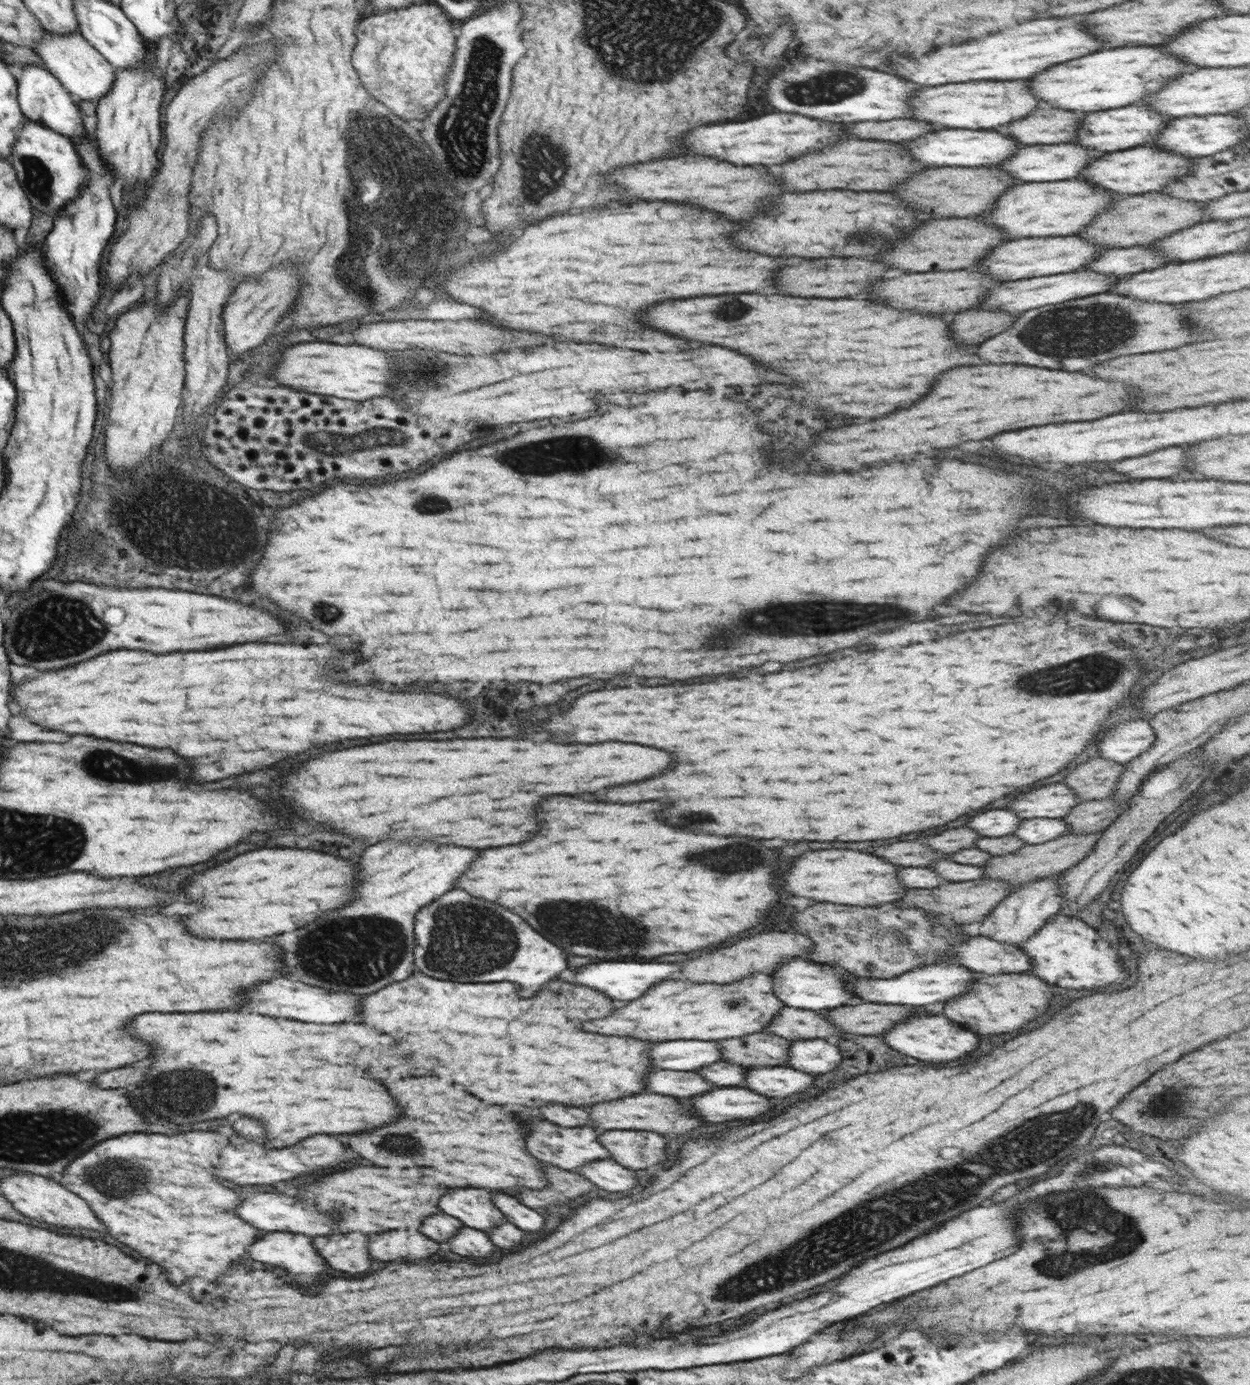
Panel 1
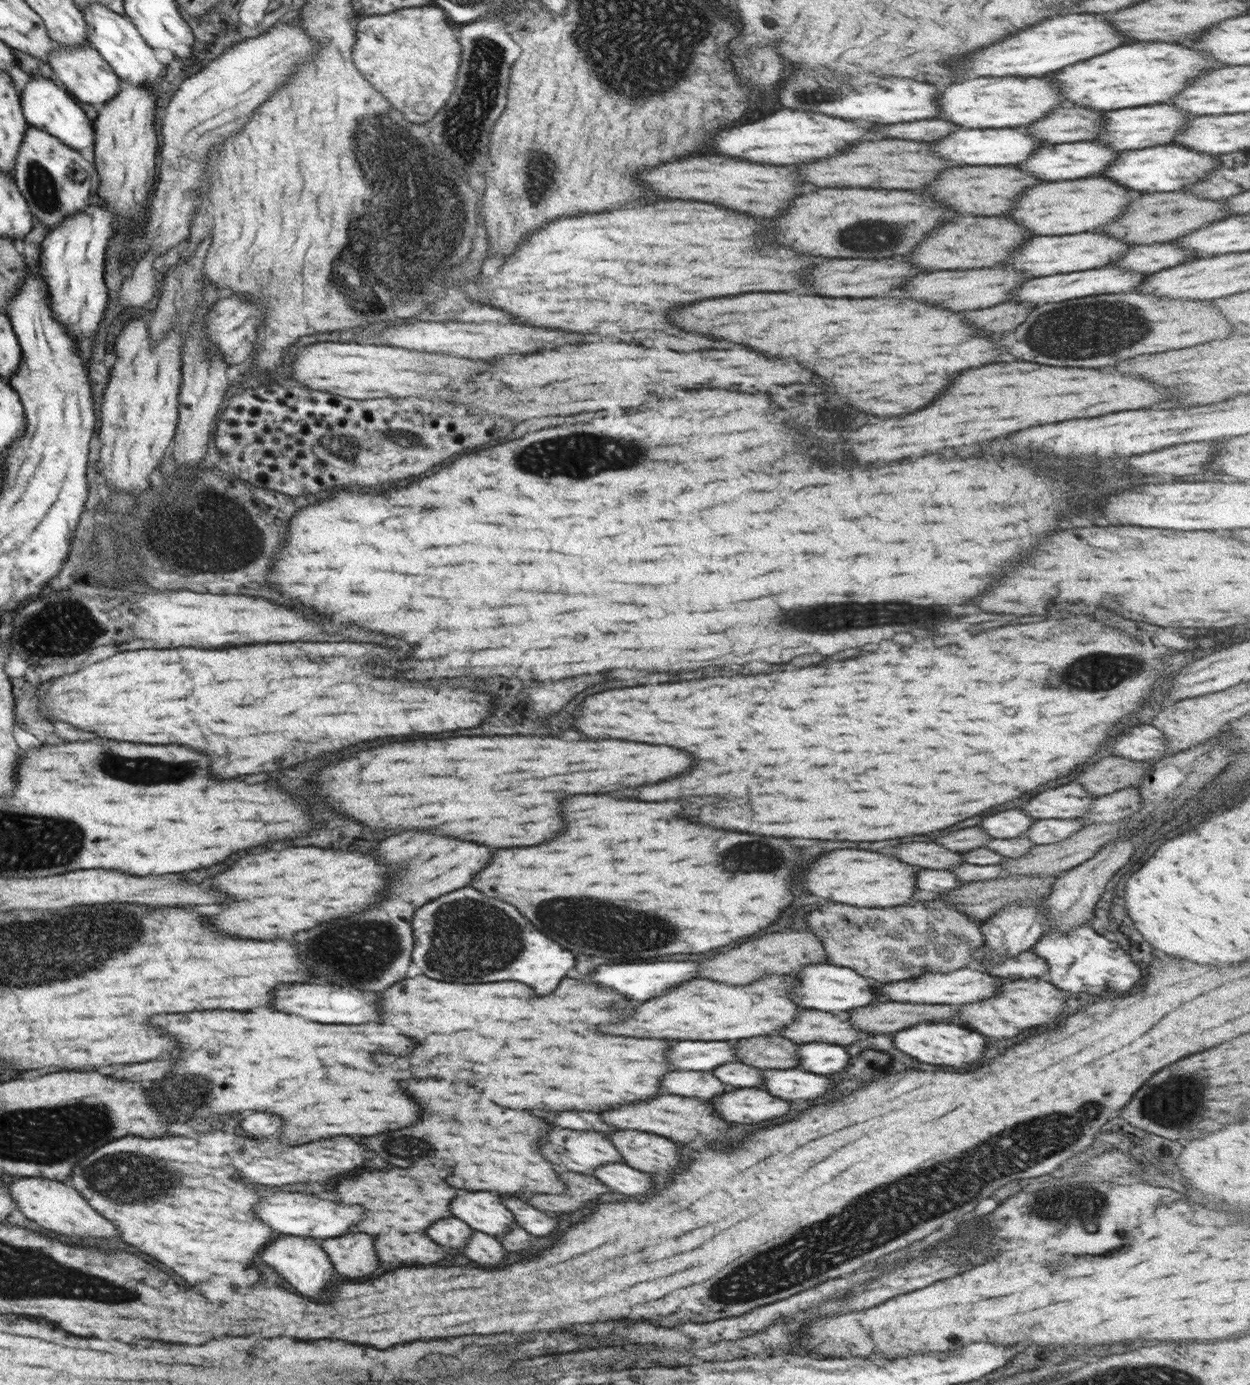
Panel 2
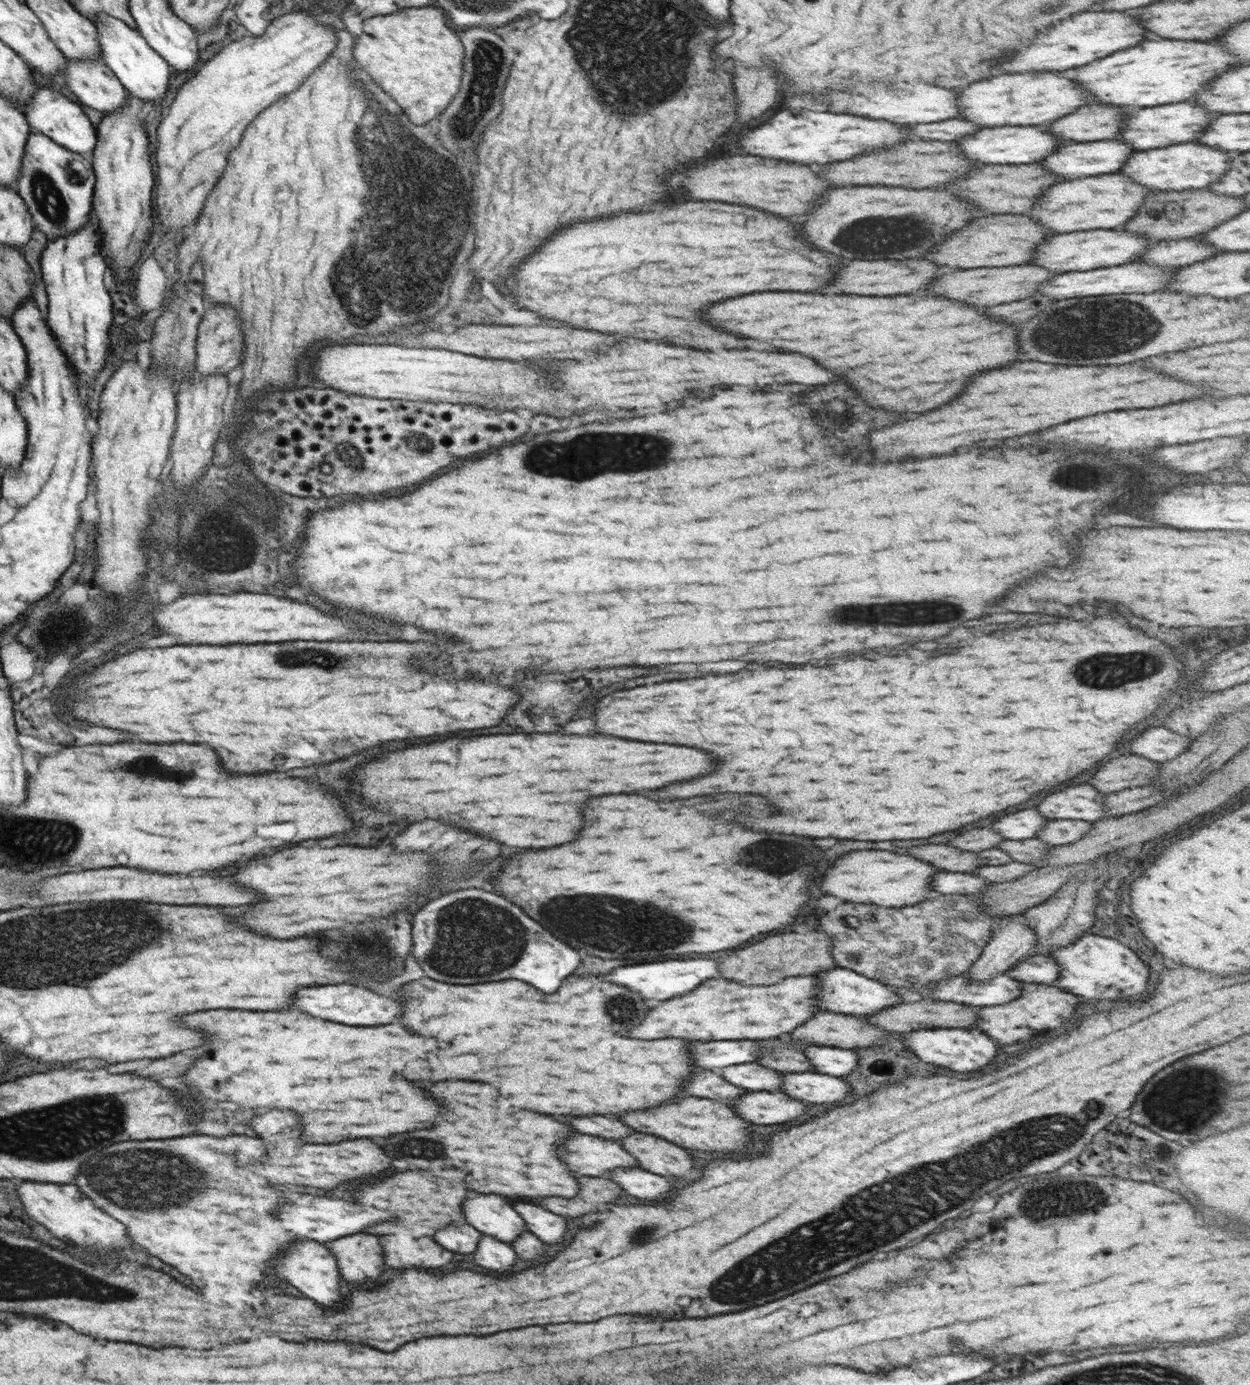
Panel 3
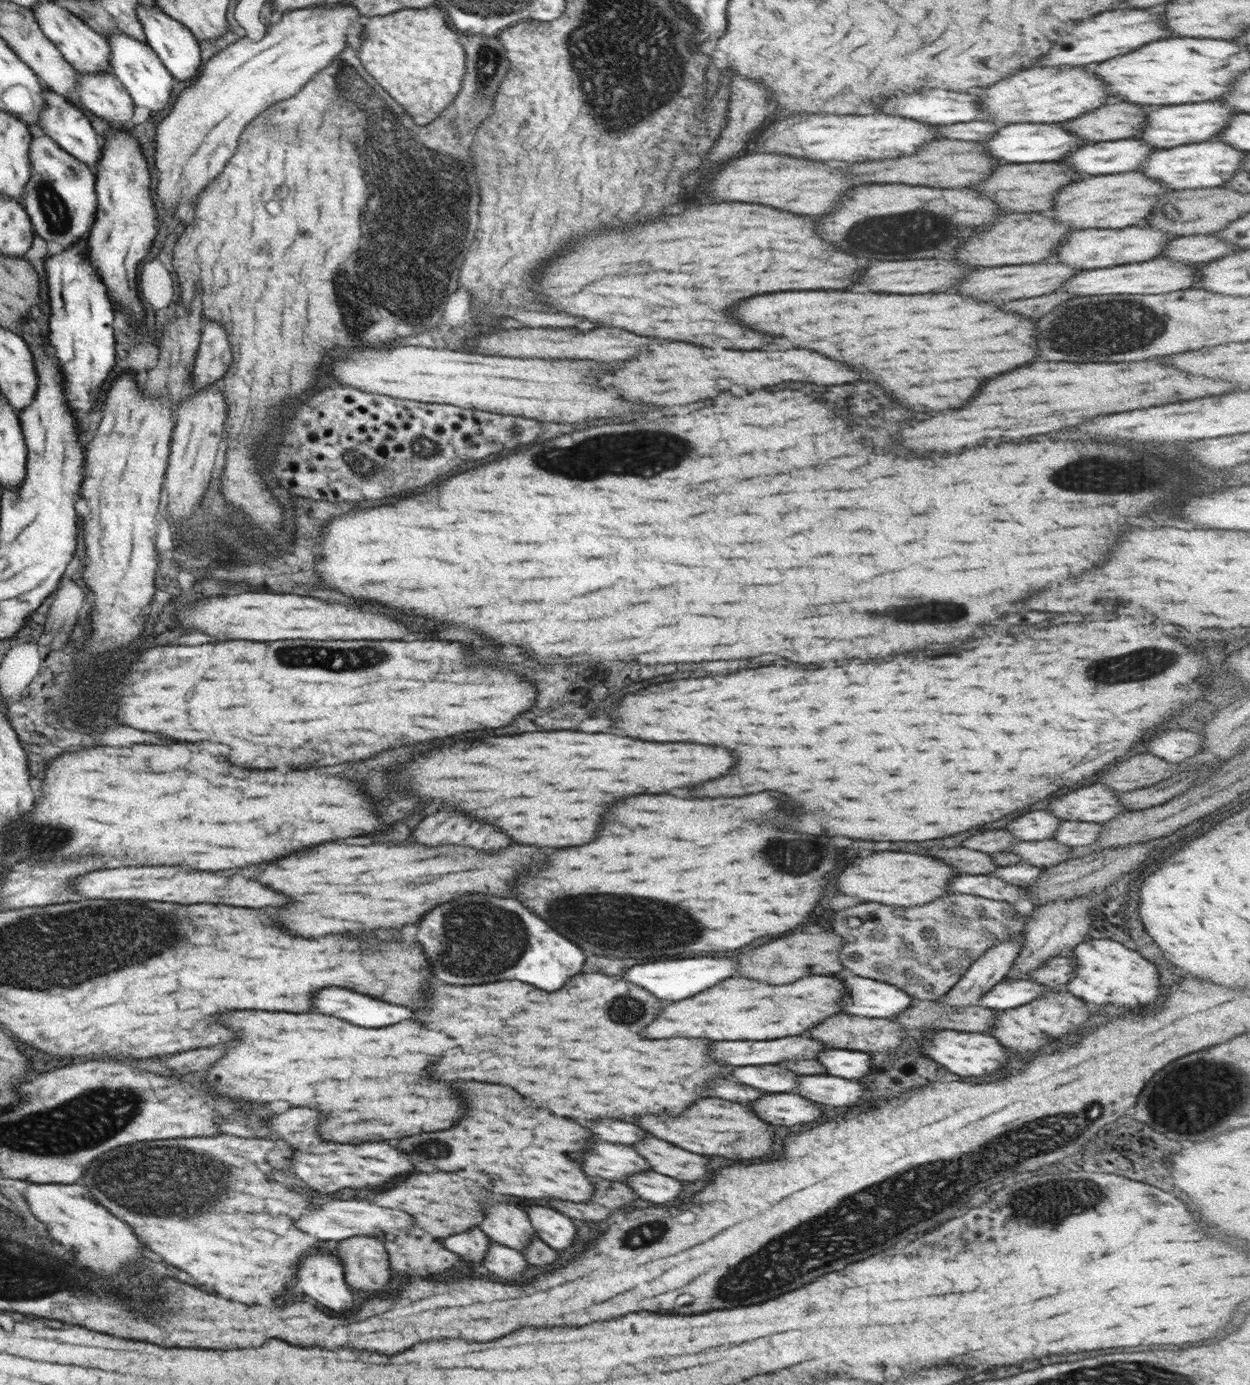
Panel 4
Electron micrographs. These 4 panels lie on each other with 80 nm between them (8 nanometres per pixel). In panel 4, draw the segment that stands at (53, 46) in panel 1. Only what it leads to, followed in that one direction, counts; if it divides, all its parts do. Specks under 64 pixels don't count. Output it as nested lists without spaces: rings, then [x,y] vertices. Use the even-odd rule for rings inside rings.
[[[79,73],[76,98],[82,108],[107,120],[110,125],[132,130],[133,100],[118,77],[110,73]]]

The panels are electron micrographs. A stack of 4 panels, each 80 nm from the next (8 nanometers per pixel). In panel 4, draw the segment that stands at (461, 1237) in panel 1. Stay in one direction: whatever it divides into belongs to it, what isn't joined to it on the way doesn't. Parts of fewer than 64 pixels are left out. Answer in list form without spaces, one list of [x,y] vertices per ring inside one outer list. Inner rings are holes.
[[[490,1242],[482,1264],[496,1276],[502,1276],[508,1280],[524,1280],[524,1274],[528,1270],[528,1264],[518,1250],[512,1250],[496,1242]]]

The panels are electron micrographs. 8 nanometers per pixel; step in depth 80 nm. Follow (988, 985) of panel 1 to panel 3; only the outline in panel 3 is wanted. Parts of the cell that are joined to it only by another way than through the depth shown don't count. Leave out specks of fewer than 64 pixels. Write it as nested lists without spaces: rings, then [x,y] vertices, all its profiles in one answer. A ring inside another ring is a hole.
[[[1025,983],[1021,987],[1023,988],[1021,995],[1007,1004],[979,1007],[976,1028],[986,1032],[990,1038],[998,1040],[1000,1044],[1014,1044],[1014,1042],[1030,1042],[1036,1036],[1034,1032],[1058,1030],[1062,1028],[1064,1022],[1072,1020],[1078,996],[1066,994],[1056,984]]]

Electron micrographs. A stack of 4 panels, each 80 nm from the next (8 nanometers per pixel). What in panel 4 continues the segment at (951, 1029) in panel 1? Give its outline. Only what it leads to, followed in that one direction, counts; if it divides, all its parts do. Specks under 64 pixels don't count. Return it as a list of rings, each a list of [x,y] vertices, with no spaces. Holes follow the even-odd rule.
[[[942,1029],[934,1033],[931,1039],[924,1041],[920,1047],[924,1056],[950,1068],[950,1072],[960,1076],[992,1076],[1006,1064],[1004,1046],[1000,1046],[996,1038],[984,1033]]]

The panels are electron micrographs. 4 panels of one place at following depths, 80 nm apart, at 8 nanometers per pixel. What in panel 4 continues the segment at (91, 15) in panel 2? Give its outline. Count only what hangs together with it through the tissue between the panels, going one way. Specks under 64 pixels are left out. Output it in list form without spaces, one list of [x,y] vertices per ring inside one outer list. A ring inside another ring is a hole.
[[[114,31],[106,38],[110,45],[111,72],[126,87],[128,94],[135,106],[148,108],[151,113],[160,113],[168,104],[174,86],[171,72],[160,61],[160,58],[153,52],[145,42],[137,41],[131,36],[125,35],[120,31]]]

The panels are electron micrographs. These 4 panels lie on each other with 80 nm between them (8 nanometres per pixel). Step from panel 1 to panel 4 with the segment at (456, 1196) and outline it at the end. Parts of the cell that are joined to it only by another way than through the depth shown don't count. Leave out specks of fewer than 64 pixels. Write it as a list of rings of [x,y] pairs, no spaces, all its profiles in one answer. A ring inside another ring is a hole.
[[[502,1202],[488,1204],[478,1228],[486,1232],[486,1236],[490,1236],[494,1242],[516,1250],[522,1250],[536,1236],[526,1212]]]

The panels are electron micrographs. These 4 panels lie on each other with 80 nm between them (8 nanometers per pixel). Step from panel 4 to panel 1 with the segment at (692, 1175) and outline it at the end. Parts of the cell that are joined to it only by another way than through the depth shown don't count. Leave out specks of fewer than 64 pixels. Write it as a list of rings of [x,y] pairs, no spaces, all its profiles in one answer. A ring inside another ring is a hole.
[[[607,1130],[599,1131],[598,1138],[602,1146],[608,1150],[610,1159],[614,1159],[618,1164],[632,1170],[640,1168],[652,1168],[660,1162],[666,1160],[666,1137],[663,1135],[645,1130]]]

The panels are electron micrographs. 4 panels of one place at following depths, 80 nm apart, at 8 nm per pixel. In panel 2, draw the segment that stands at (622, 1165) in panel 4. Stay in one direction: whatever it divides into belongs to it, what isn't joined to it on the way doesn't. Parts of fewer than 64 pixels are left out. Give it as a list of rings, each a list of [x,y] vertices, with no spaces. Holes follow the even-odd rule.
[[[552,1128],[542,1138],[540,1152],[552,1164],[582,1174],[592,1174],[602,1164],[625,1163],[610,1139],[590,1130]]]

